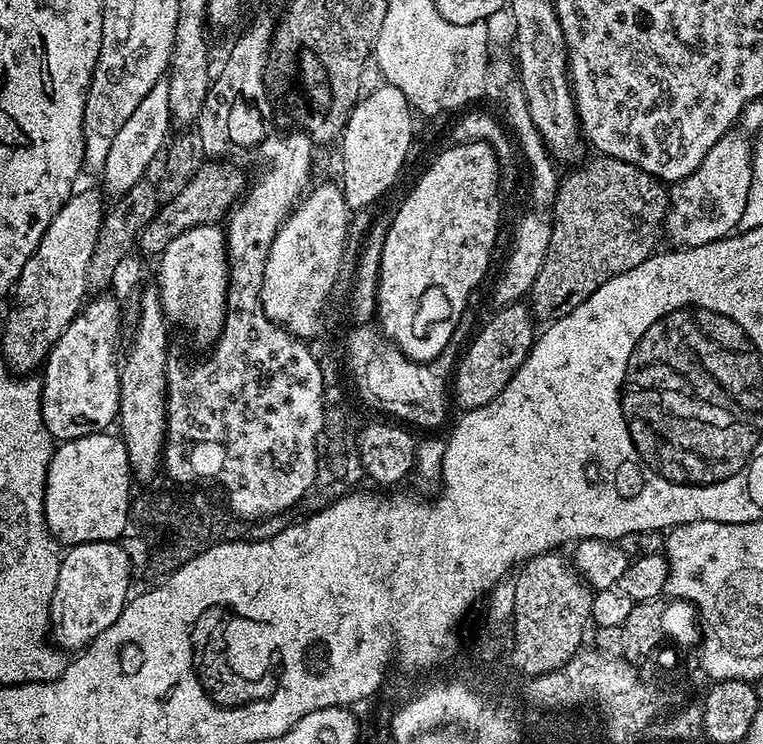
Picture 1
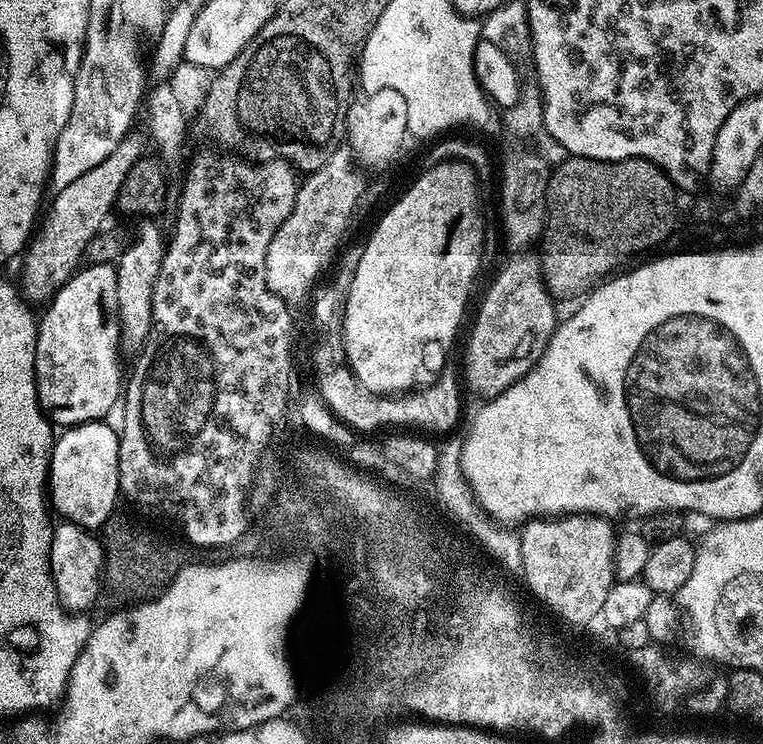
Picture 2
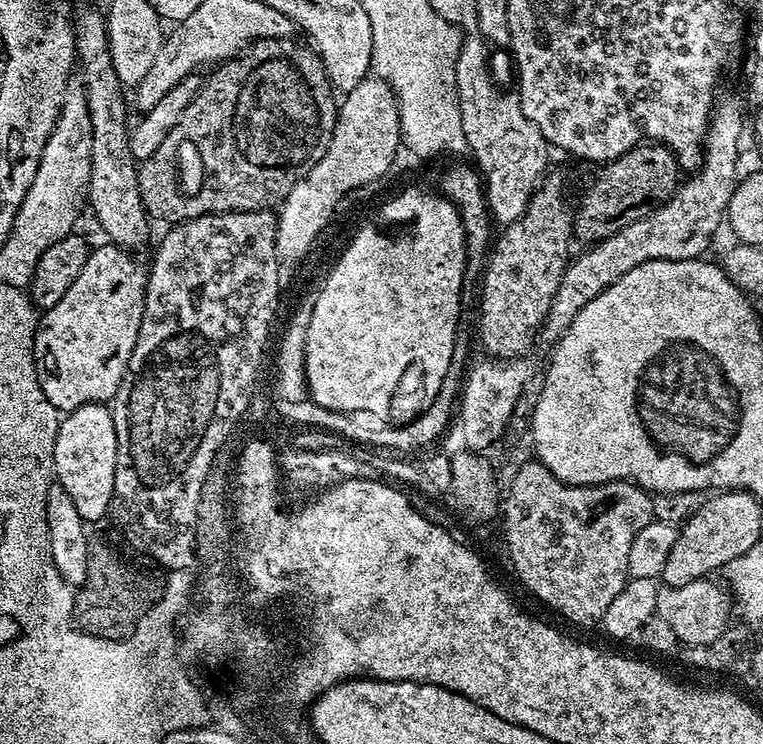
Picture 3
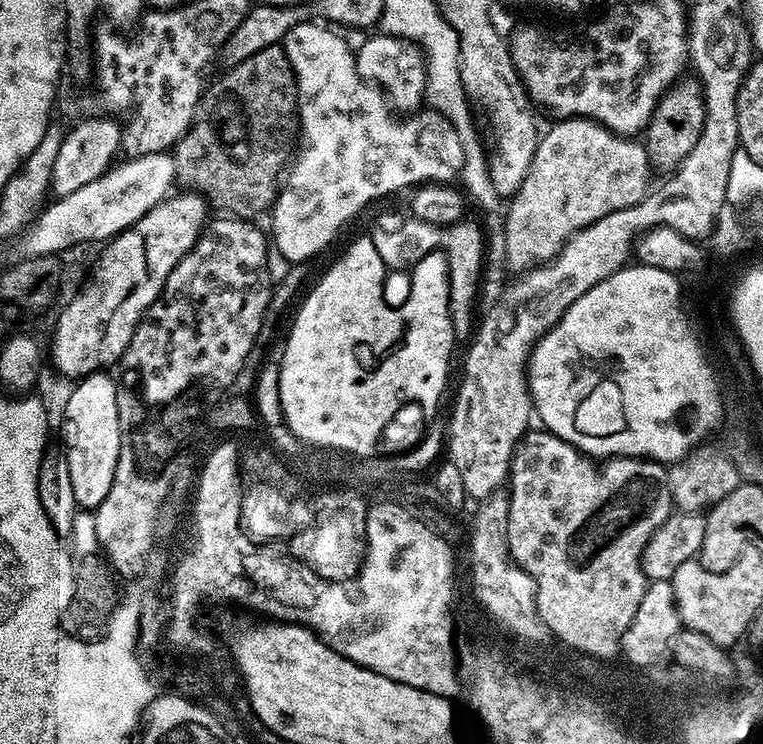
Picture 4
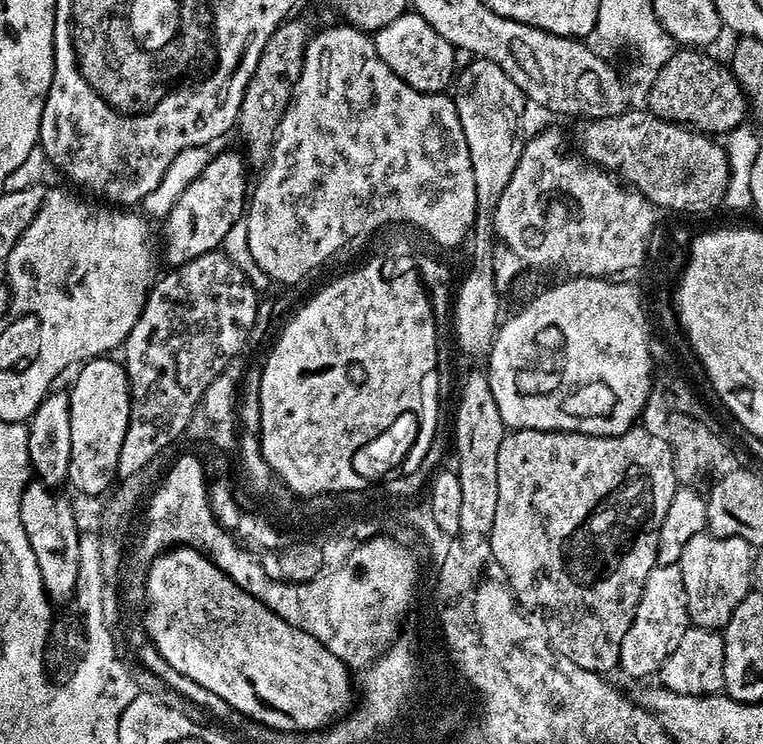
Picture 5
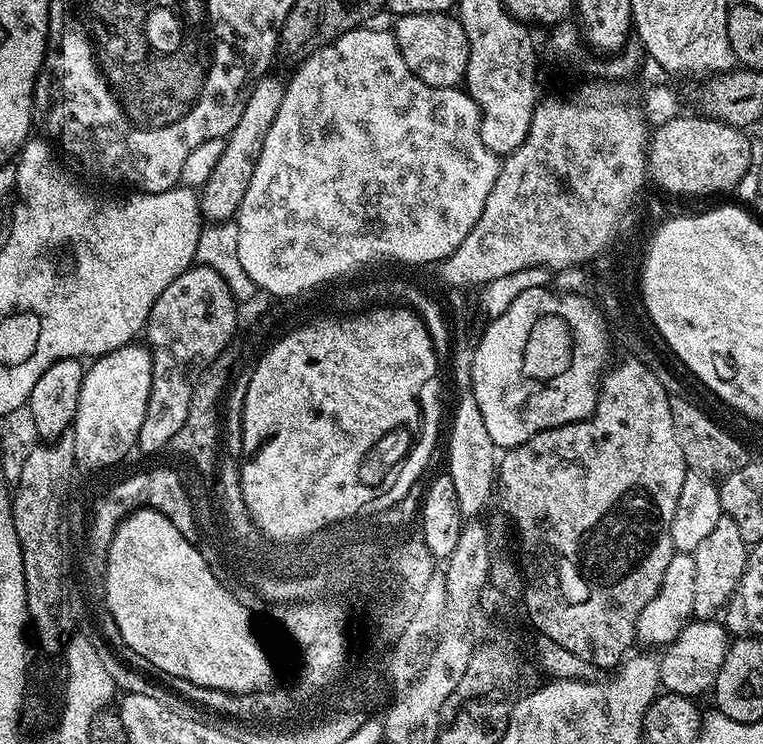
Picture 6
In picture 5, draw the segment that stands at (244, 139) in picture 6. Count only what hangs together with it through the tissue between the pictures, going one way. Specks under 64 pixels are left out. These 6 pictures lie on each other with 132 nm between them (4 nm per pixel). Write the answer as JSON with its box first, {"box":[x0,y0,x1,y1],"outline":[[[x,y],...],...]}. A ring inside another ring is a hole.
{"box":[163,151,250,266],"outline":[[[217,151],[206,170],[202,170],[202,174],[198,174],[186,190],[182,190],[182,198],[178,198],[168,215],[163,217],[163,263],[165,260],[168,266],[179,266],[207,252],[217,251],[223,245],[226,234],[230,234],[230,226],[245,215],[246,197],[250,192],[249,169],[245,157],[237,152]]]}

